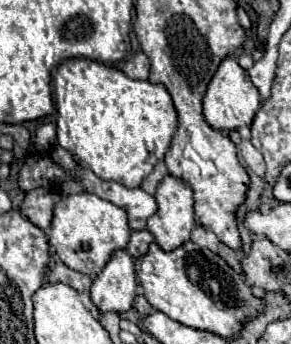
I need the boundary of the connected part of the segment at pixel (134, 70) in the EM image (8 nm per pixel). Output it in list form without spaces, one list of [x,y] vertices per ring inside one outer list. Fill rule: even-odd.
[[[140,51],[140,53],[134,53],[130,55],[124,65],[122,65],[122,71],[130,77],[130,79],[148,79],[148,73],[150,73],[150,61],[148,57]]]

